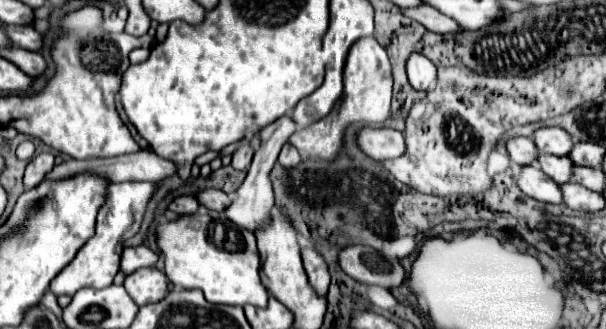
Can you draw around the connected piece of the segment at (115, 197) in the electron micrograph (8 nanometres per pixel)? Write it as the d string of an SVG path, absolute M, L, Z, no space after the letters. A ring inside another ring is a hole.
M124 182L124 184L106 186L106 200L98 212L94 236L80 248L74 260L50 284L50 290L56 296L62 296L62 294L74 296L80 288L86 288L86 286L106 288L112 284L116 272L120 270L120 256L124 250L122 246L128 238L132 238L140 230L146 208L154 192L158 190L158 186L160 186L158 182Z

